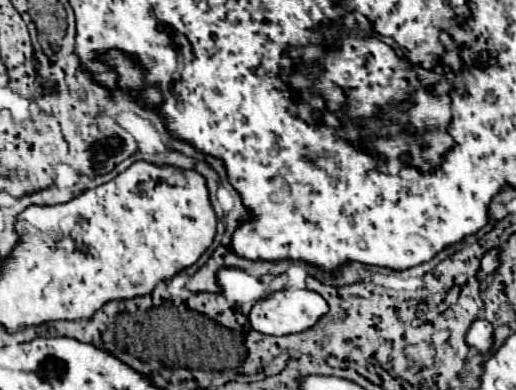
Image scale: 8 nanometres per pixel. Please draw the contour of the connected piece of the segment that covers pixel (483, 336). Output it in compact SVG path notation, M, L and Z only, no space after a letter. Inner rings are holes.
M482 317L474 319L470 329L468 329L466 343L470 347L478 349L480 353L486 353L492 347L492 325L486 319L482 319Z

